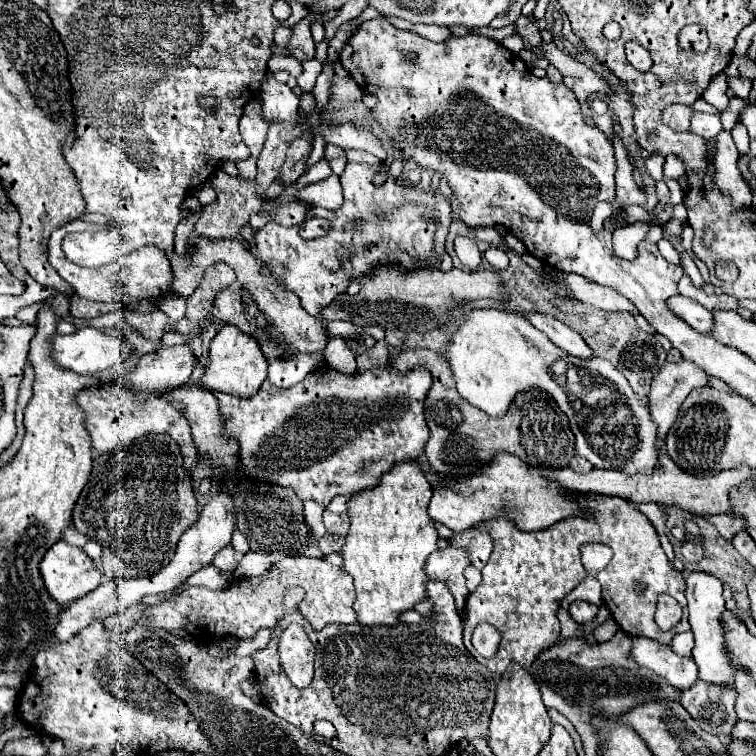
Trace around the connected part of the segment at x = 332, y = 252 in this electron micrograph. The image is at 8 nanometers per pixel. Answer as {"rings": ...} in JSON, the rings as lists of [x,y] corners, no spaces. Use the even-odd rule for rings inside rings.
{"rings":[[[407,200],[403,206],[379,218],[379,222],[367,222],[363,218],[341,222],[341,216],[337,216],[329,220],[329,234],[317,240],[303,240],[299,236],[299,226],[265,224],[255,232],[253,254],[269,268],[271,276],[285,286],[285,290],[299,296],[301,306],[311,316],[317,316],[319,310],[333,300],[333,296],[347,290],[351,278],[359,280],[379,262],[397,262],[405,270],[439,264],[445,250],[443,246],[435,248],[435,226],[425,218],[423,204]]]}

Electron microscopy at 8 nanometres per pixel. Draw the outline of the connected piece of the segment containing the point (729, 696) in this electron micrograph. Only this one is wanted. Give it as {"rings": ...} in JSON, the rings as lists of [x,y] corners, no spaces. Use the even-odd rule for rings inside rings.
{"rings":[[[697,680],[691,688],[681,690],[681,706],[691,714],[691,718],[705,730],[715,736],[731,736],[733,726],[737,724],[735,714],[737,692],[733,686],[717,686],[705,680]]]}

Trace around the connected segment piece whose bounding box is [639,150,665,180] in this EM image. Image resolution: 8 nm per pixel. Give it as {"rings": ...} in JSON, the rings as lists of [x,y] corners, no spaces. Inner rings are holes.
{"rings":[[[639,150],[639,156],[643,158],[643,164],[645,164],[645,168],[647,168],[647,172],[649,172],[649,176],[653,178],[653,180],[663,180],[663,160],[665,158],[659,158],[657,154],[649,154],[649,152],[645,152],[645,150]]]}

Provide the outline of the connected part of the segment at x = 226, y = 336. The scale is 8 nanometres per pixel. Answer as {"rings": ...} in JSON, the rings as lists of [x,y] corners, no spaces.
{"rings":[[[227,324],[219,328],[217,336],[211,340],[205,372],[201,380],[195,382],[195,386],[201,386],[209,392],[223,392],[237,398],[247,398],[257,392],[257,388],[263,384],[265,378],[267,378],[267,364],[261,354],[261,348],[257,346],[257,340],[243,334],[237,326]]]}

